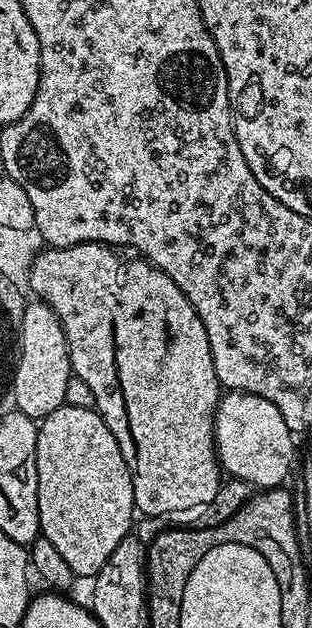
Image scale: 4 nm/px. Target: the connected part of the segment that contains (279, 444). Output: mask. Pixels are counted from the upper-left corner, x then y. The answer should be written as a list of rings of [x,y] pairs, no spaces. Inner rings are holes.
[[[227,391],[220,396],[219,406],[215,408],[215,452],[219,454],[219,463],[224,474],[237,480],[243,480],[251,487],[260,490],[273,489],[284,484],[287,476],[292,476],[291,460],[295,457],[295,441],[293,430],[281,419],[281,411],[269,403],[269,399],[261,399],[252,393]]]

